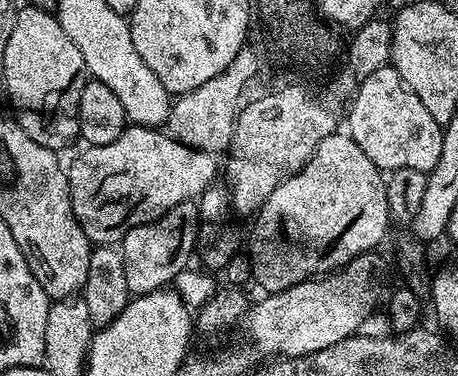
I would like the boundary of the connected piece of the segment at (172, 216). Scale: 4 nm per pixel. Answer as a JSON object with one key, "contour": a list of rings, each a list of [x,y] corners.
{"contour":[[[190,202],[174,205],[174,209],[170,209],[162,217],[130,229],[130,233],[123,237],[122,252],[126,285],[129,286],[131,294],[145,295],[167,288],[175,280],[177,273],[189,266],[188,258],[196,247],[200,227],[202,228],[202,220],[199,206]]]}

